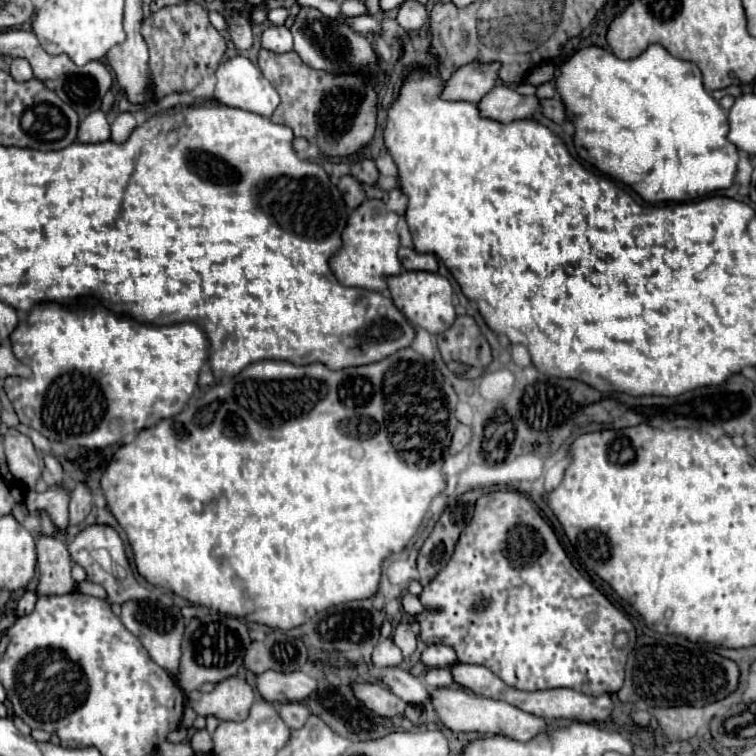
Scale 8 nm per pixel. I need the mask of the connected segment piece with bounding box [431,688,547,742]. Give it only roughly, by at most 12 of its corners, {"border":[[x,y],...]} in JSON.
{"border":[[461,688],[431,702],[453,732],[529,742],[547,722]]}

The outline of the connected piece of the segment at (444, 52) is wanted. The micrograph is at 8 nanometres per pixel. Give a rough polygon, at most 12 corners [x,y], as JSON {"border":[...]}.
{"border":[[435,6],[433,50],[447,80],[479,58],[477,8]]}

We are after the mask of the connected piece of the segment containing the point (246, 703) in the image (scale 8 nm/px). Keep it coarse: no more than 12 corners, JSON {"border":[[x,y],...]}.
{"border":[[243,678],[189,692],[199,716],[243,722],[255,692]]}

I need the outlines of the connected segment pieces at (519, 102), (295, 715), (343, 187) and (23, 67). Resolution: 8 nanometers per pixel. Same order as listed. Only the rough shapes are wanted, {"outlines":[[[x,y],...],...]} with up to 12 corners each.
{"outlines":[[[499,84],[481,114],[499,122],[531,118],[541,100]],[[299,702],[283,704],[281,718],[293,730],[311,716]],[[353,176],[337,184],[347,208],[357,208],[365,200],[361,184]],[[13,58],[11,78],[27,82],[33,78],[29,62]]]}

